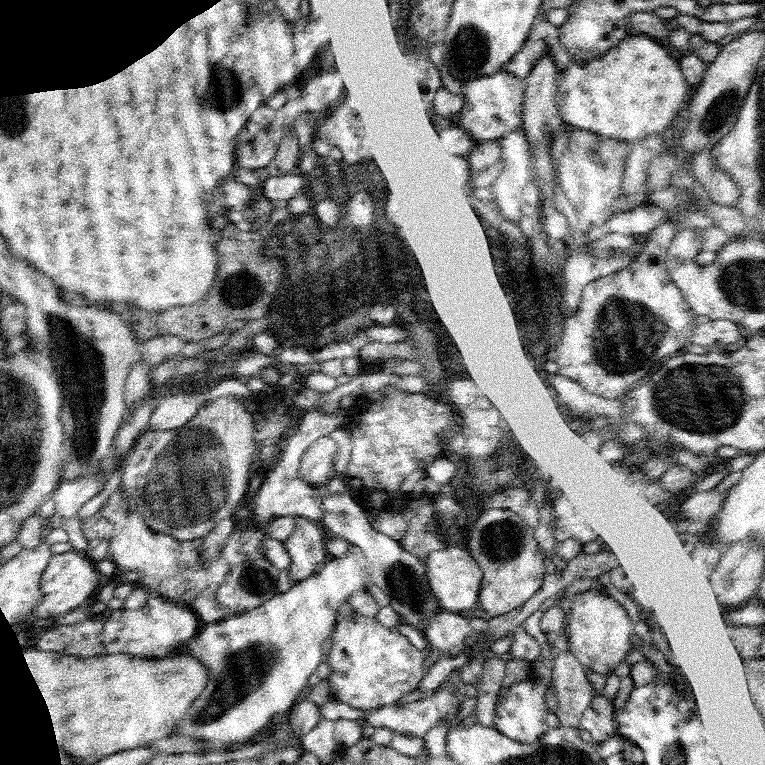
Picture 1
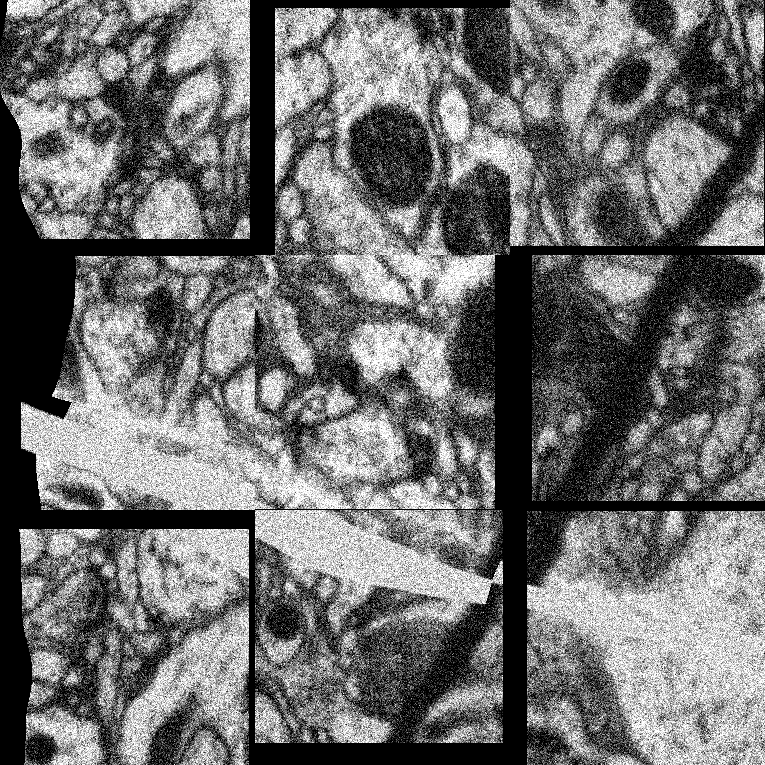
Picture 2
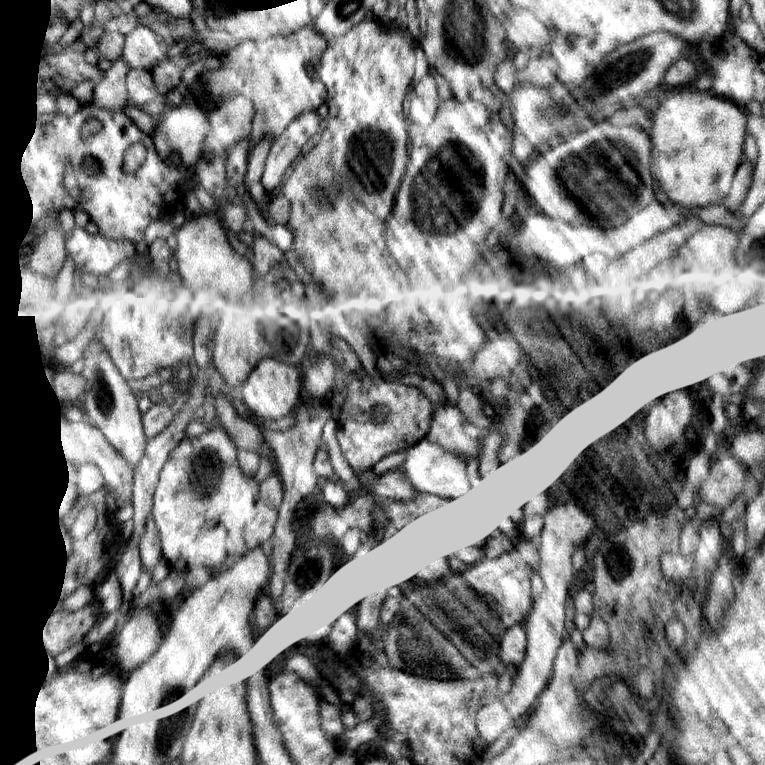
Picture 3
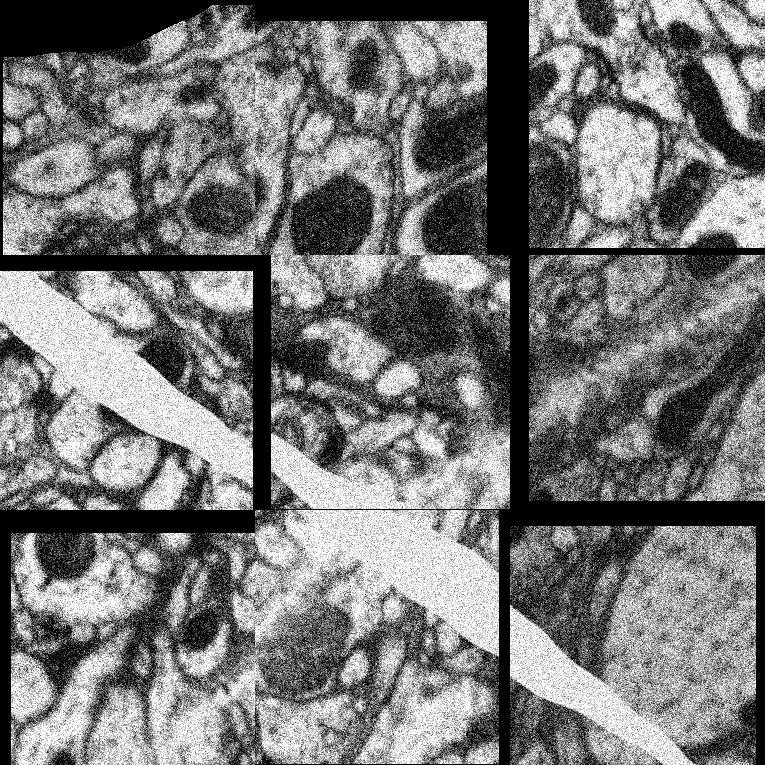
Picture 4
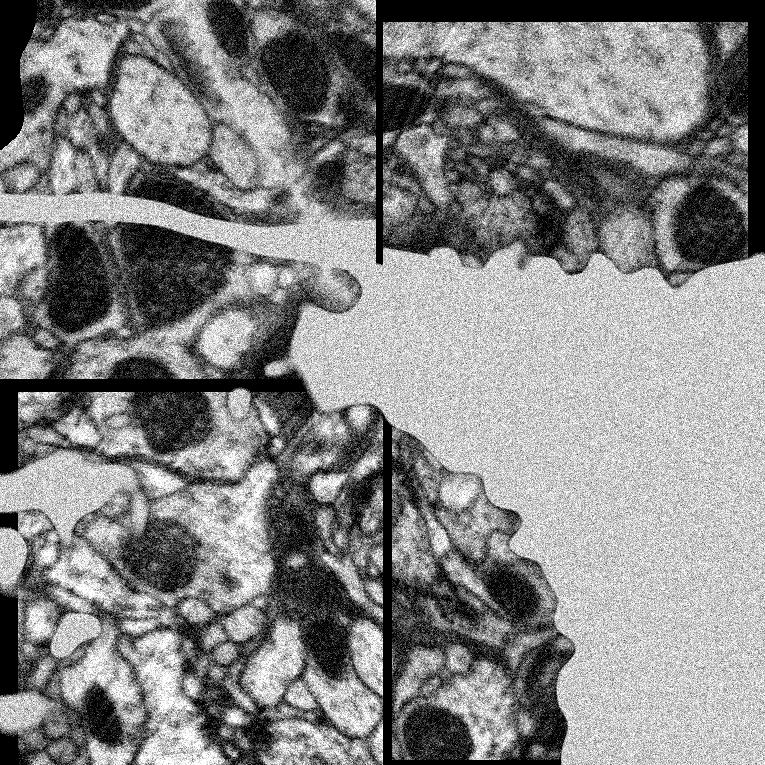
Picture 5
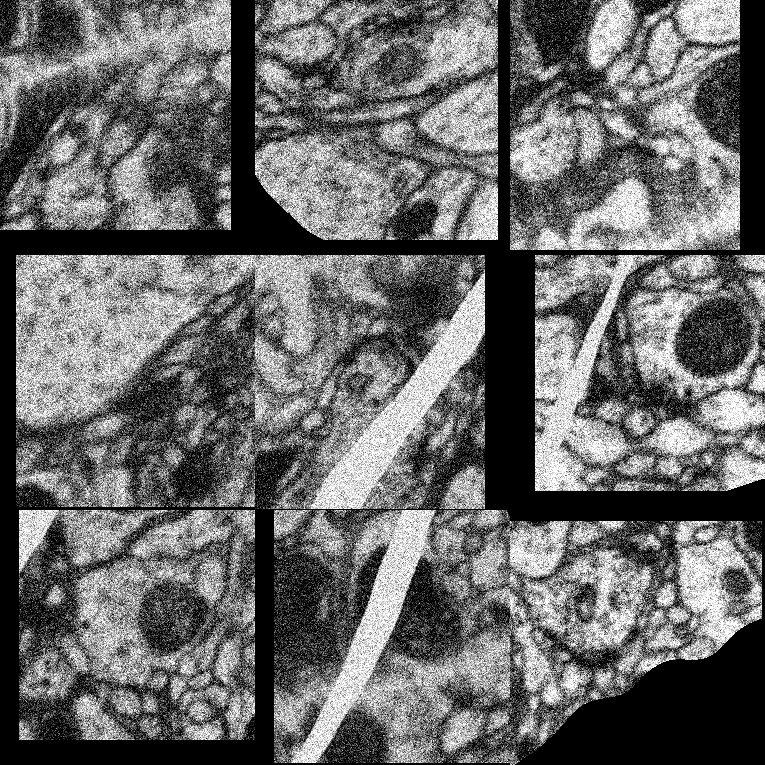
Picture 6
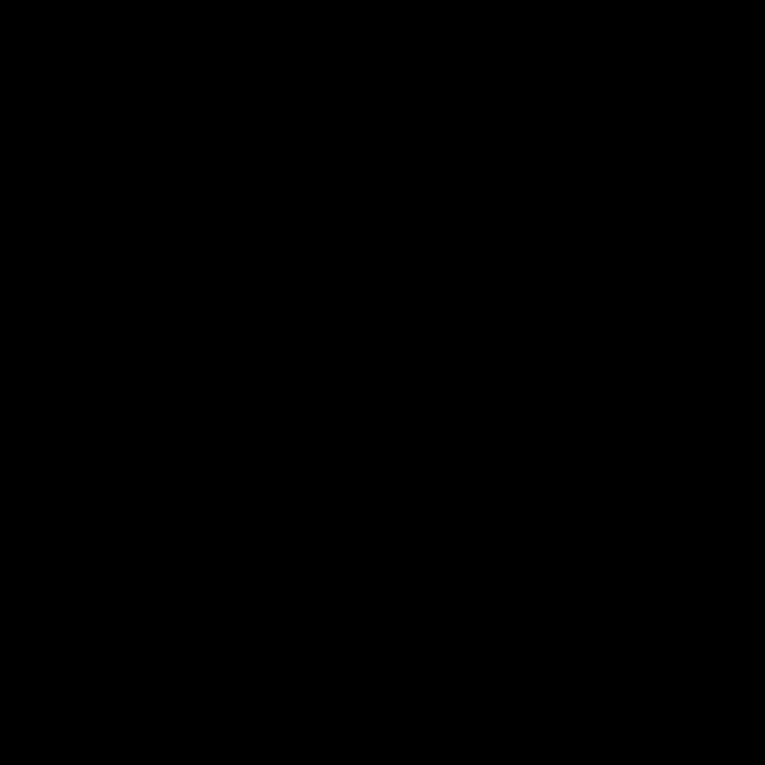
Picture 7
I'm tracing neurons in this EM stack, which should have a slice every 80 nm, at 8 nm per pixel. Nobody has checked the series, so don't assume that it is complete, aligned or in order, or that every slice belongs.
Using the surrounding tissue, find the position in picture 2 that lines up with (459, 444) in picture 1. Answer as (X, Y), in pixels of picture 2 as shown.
(360, 365)

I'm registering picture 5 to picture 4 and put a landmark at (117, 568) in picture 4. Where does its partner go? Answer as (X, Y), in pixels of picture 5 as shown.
(459, 694)

